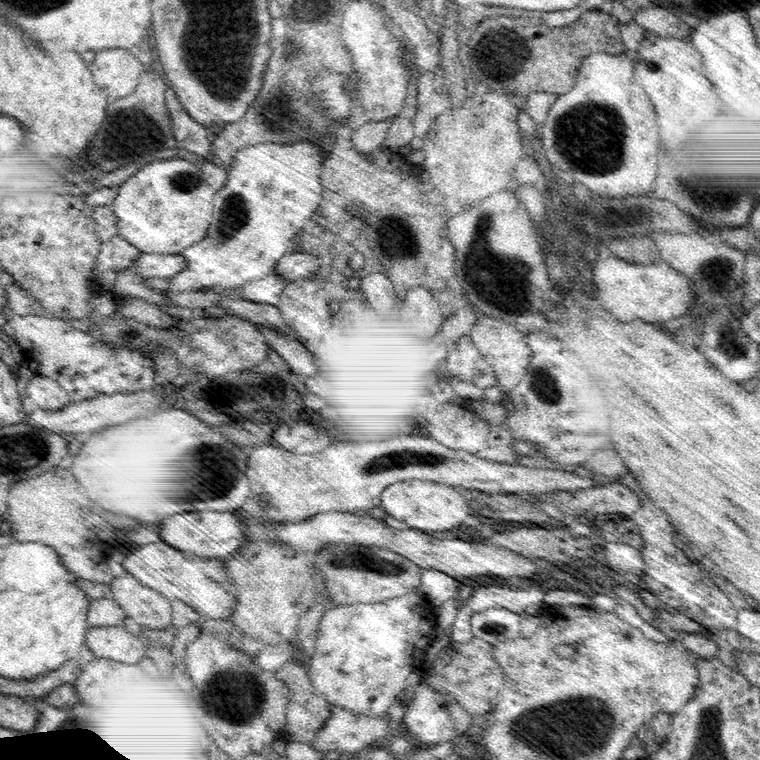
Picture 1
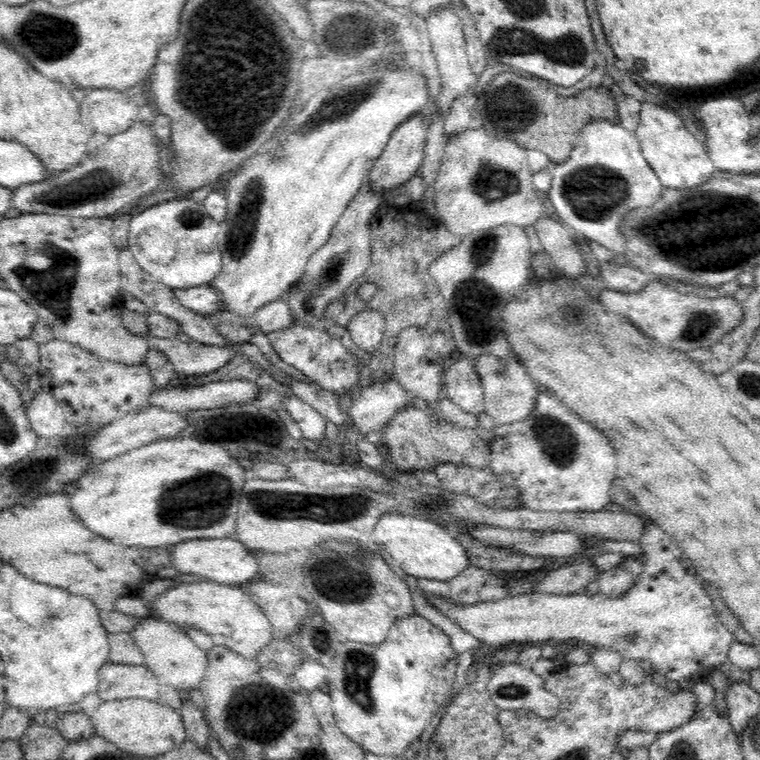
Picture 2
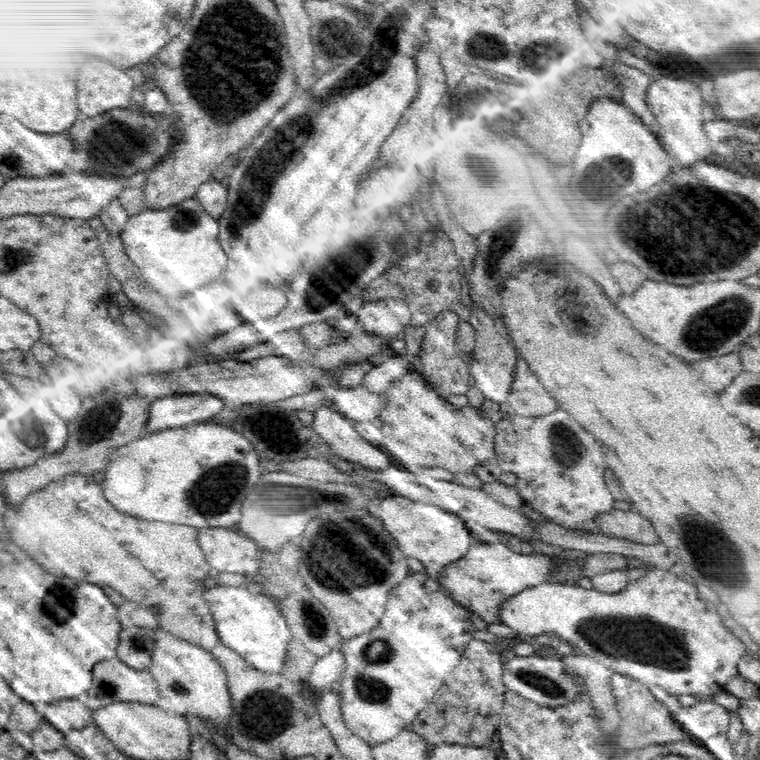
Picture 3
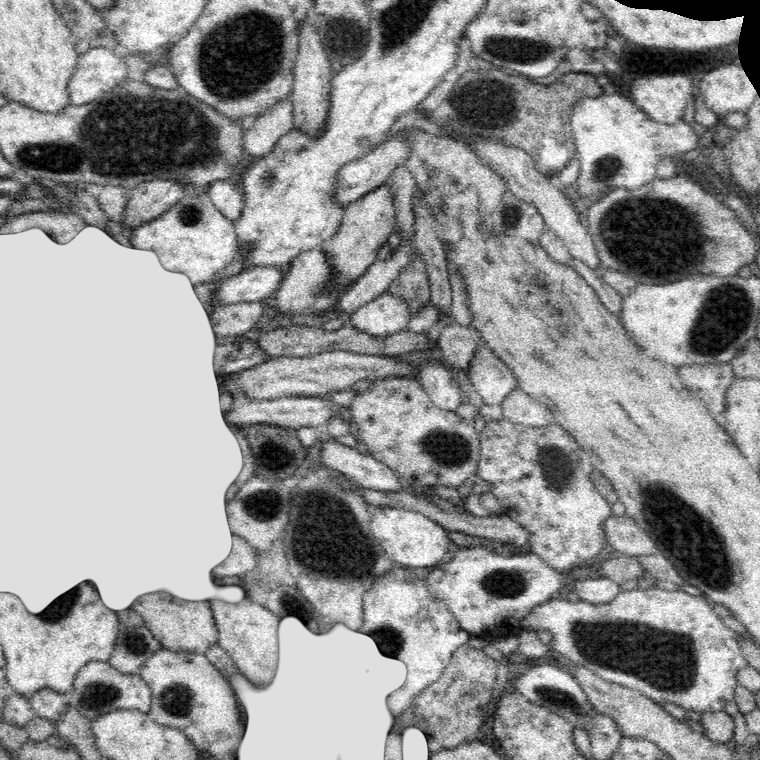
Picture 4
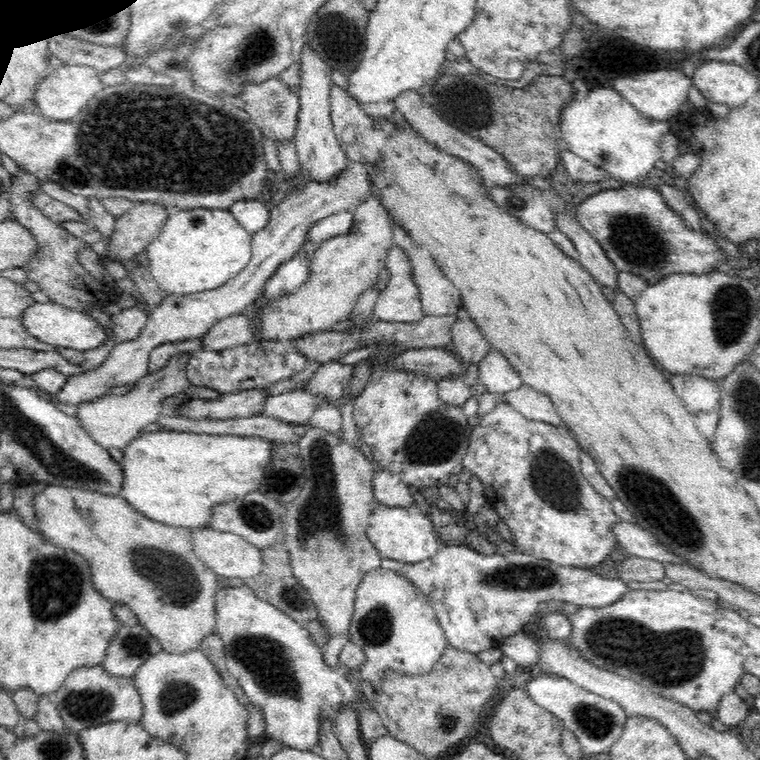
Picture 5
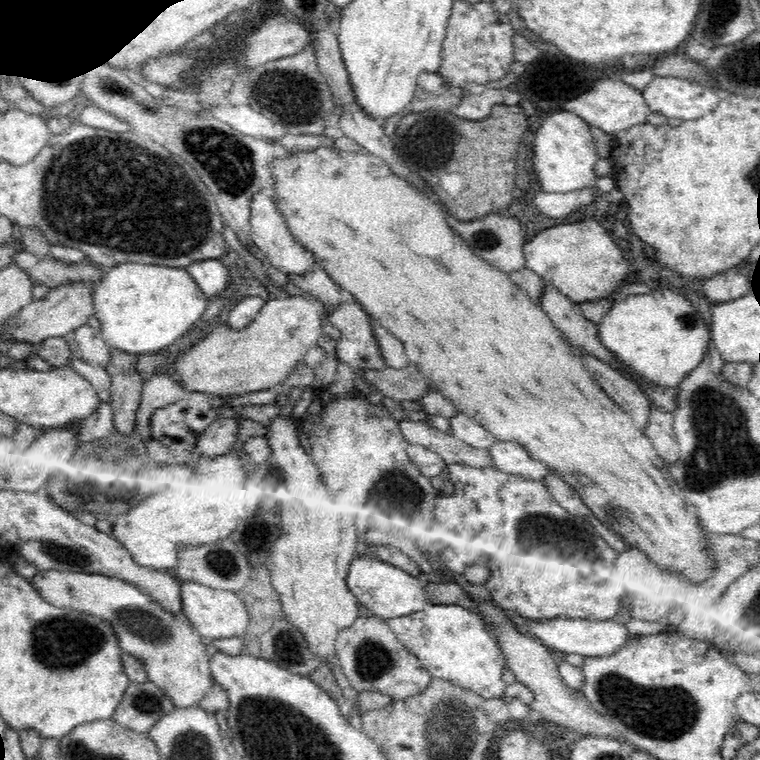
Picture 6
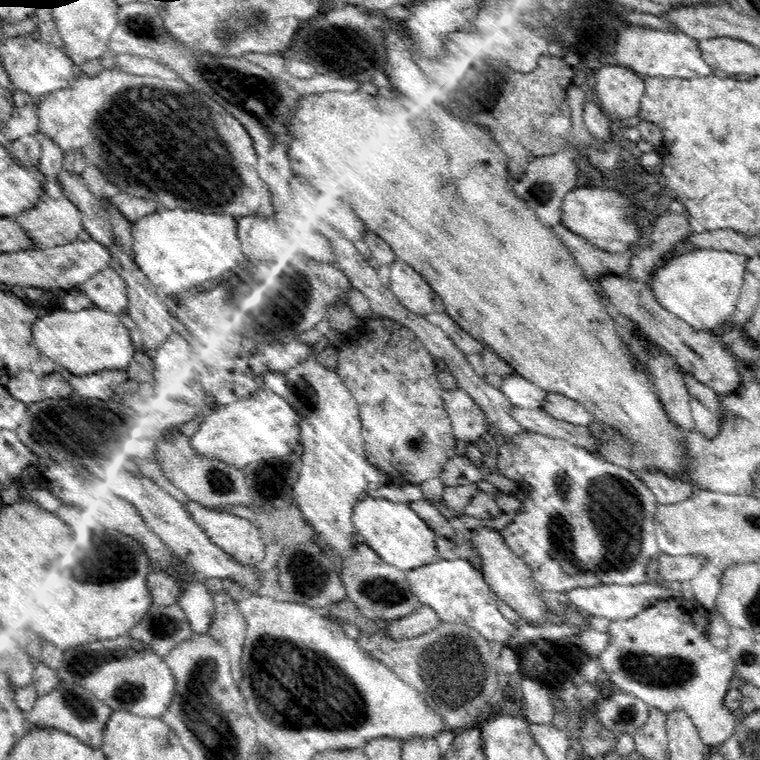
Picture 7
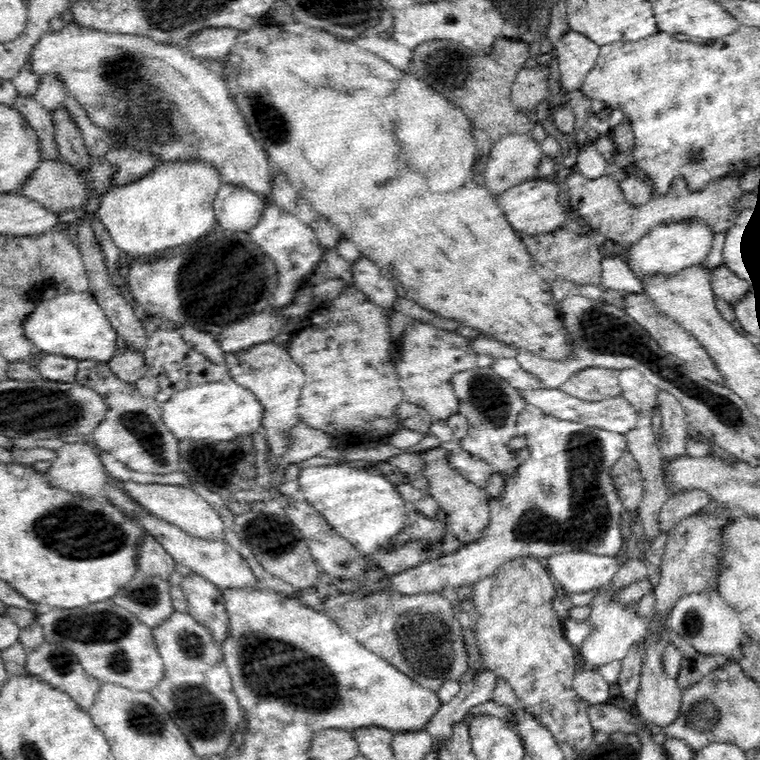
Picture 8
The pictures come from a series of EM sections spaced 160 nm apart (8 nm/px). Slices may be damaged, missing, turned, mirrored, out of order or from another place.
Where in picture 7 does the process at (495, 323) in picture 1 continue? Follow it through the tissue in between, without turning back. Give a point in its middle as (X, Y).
(558, 407)

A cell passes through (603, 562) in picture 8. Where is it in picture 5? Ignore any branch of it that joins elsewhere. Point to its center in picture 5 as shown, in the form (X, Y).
(477, 601)

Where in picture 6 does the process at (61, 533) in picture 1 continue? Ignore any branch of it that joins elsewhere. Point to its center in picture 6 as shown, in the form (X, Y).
(171, 649)

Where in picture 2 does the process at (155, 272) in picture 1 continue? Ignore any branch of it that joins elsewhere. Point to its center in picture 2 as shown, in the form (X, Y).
(204, 300)

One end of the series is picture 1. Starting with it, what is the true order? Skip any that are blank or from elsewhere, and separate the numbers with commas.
1, 2, 3, 4, 5, 6, 7, 8

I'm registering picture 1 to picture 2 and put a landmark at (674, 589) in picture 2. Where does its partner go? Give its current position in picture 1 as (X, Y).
(671, 564)

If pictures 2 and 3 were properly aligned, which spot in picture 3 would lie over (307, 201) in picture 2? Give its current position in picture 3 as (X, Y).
(305, 200)

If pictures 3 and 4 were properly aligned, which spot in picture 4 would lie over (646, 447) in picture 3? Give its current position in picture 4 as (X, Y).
(638, 452)

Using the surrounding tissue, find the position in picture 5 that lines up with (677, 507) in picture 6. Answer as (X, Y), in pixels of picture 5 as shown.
(705, 489)

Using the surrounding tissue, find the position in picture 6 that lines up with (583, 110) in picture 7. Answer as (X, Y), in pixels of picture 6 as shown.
(529, 155)

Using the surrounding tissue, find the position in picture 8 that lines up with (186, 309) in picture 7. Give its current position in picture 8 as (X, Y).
(155, 285)

